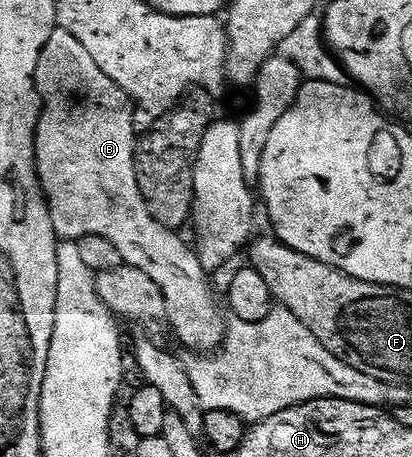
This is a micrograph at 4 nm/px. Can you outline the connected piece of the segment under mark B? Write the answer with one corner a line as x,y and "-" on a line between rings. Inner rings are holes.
60,27
53,30
47,47
41,52
41,64
61,65
57,81
61,85
85,85
85,98
82,101
68,101
57,97
54,101
44,102
41,115
37,119
37,178
41,180
41,189
45,192
45,202
51,211
51,223
61,241
76,243
80,237
103,235
111,239
119,250
122,262
131,267
139,267
146,275
151,275
163,291
167,303
169,328
172,336
177,336
183,344
197,355
208,355
221,348
227,328
226,318
221,318
217,310
217,301
209,290
210,278
199,263
196,252
181,238
180,232
155,223
147,203
139,191
139,179
135,171
137,158
138,130
133,128
133,114
130,102
110,77
103,75
99,63
91,59
87,47
71,35
71,31

